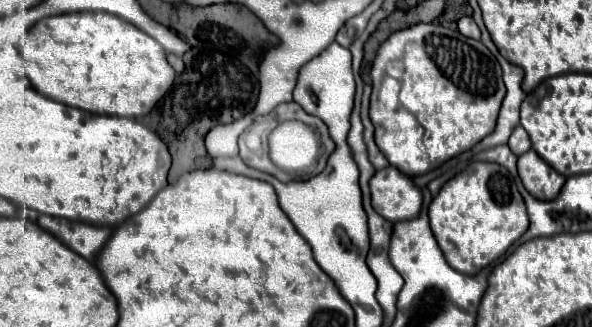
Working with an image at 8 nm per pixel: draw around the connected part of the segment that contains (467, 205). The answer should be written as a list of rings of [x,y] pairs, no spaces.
[[[476,161],[470,163],[462,173],[458,173],[454,179],[450,179],[440,193],[432,199],[428,207],[428,217],[430,217],[430,229],[448,261],[458,273],[464,275],[476,275],[484,267],[488,267],[492,261],[500,259],[506,249],[522,237],[522,233],[528,229],[528,213],[524,207],[524,199],[518,193],[514,181],[510,179],[508,171],[496,163],[484,163]]]

